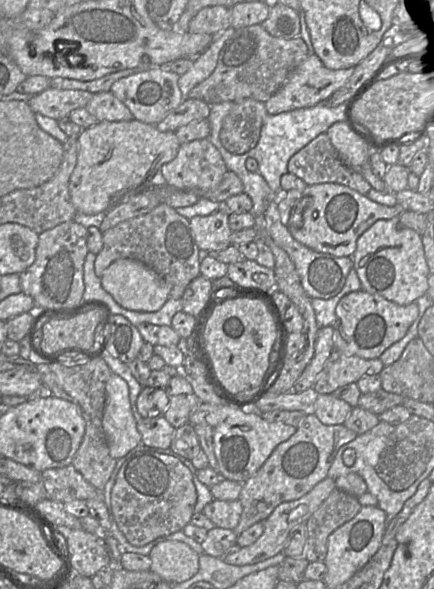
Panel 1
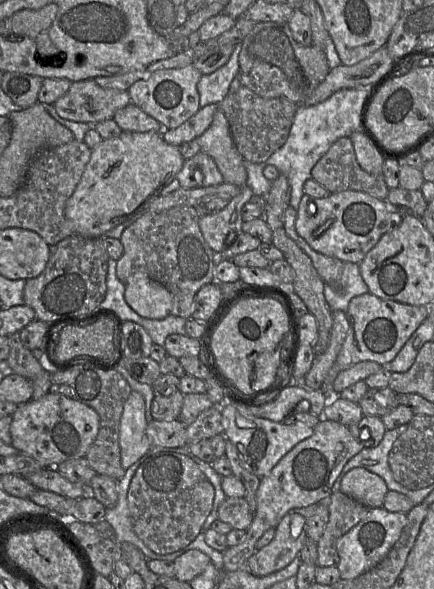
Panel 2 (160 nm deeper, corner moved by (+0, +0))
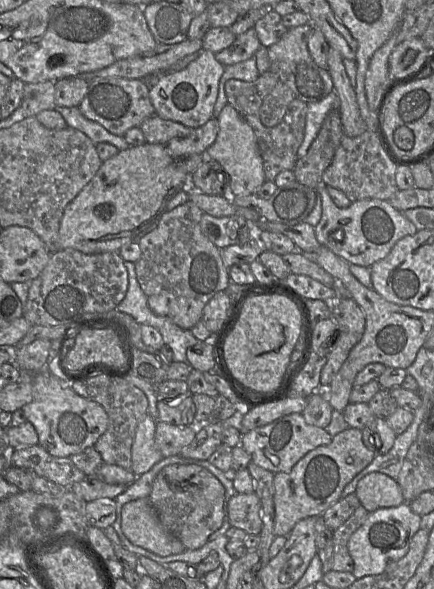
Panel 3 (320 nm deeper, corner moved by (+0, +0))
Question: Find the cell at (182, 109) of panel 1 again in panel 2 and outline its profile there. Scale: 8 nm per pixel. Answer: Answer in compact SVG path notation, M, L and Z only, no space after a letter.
M209 104L200 109L187 121L174 129L164 129L161 132L163 139L171 145L181 146L200 137L211 125L218 110L217 104Z

